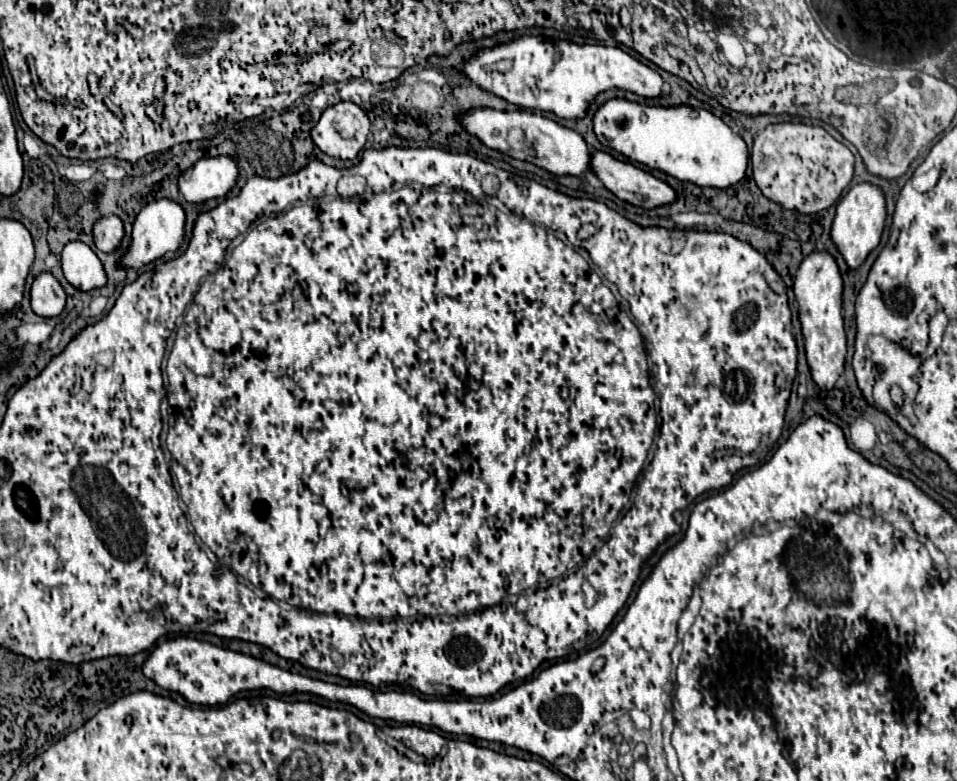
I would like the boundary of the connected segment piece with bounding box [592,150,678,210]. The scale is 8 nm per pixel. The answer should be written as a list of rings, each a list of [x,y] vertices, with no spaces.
[[[592,152],[592,172],[600,178],[600,182],[614,194],[618,196],[620,200],[624,202],[630,202],[632,206],[640,206],[640,208],[658,208],[658,206],[666,206],[666,204],[672,204],[678,200],[678,194],[662,180],[654,178],[652,174],[628,164],[628,162],[620,162],[616,158],[612,158],[610,154],[606,152]]]

